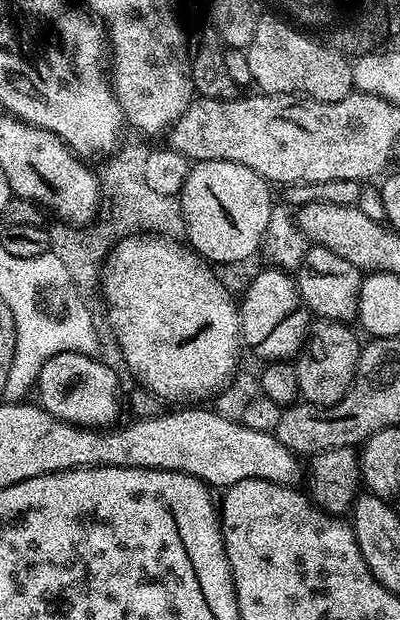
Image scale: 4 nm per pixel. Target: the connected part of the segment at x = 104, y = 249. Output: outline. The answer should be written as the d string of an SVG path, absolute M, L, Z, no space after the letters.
M124 146L115 149L105 159L107 162L103 164L102 170L100 169L100 185L108 206L110 202L110 215L89 226L54 224L49 227L49 253L60 256L60 264L68 268L68 276L92 316L92 328L96 328L99 340L97 357L105 366L112 367L119 365L122 353L116 340L116 332L112 332L110 321L106 319L106 304L100 293L102 263L110 255L111 245L130 234L163 234L165 238L179 240L186 237L186 221L182 215L181 201L175 196L164 196L161 192L155 192L153 188L148 188L148 184L144 184L147 147Z

